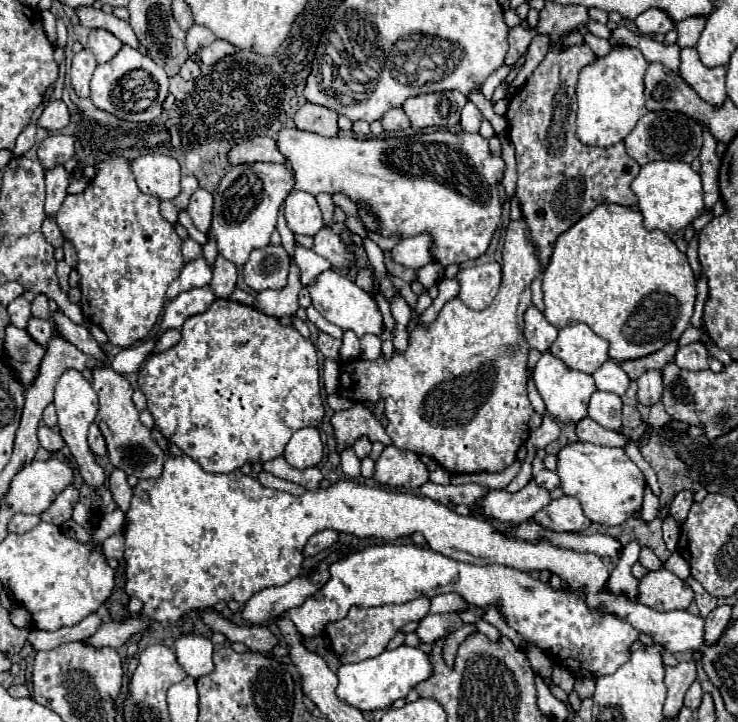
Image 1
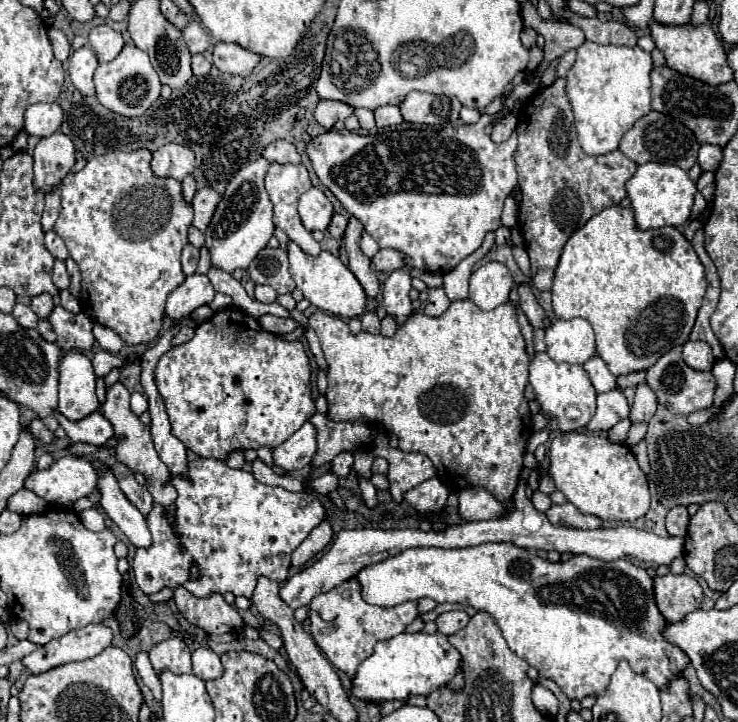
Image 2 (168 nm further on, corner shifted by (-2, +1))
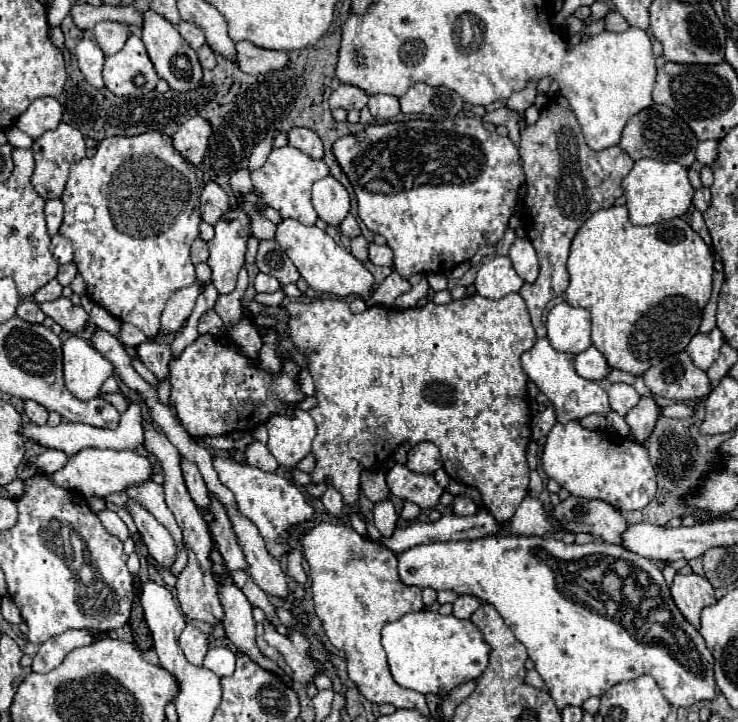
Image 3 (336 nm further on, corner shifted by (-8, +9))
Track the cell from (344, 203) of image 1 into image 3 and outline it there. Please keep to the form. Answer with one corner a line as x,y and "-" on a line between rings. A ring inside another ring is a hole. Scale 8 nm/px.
364,236
354,238
354,240
350,242
350,252
352,252
360,262
368,260
368,240
366,240

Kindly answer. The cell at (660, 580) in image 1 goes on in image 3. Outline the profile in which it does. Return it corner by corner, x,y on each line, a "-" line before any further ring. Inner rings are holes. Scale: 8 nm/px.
678,574
674,578
670,592
672,592
674,604
694,628
700,628
702,608
716,604
712,584
704,576
698,576
698,574
688,574
688,576

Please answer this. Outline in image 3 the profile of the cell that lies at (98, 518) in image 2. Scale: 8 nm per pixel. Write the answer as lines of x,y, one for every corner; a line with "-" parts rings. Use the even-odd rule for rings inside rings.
104,510
104,512
100,512
100,514
98,514
98,518
100,518
102,526
104,526
112,536
120,538
122,542
130,536
130,532
128,532
126,524
122,522
122,518
120,518
116,512
112,512
112,510

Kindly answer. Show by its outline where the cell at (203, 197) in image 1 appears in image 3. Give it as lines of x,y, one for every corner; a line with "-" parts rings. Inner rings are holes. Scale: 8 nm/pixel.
208,182
200,196
200,210
202,218
214,226
228,210
228,194
216,182

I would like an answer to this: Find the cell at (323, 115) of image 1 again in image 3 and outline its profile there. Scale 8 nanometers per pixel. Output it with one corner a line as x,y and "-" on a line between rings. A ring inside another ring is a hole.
340,84
338,90
330,96
330,108
344,108
344,110
362,110
368,102
368,94
352,84

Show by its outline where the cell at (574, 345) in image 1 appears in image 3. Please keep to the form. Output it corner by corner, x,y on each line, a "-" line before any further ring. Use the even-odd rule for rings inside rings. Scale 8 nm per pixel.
566,302
556,304
546,318
548,340
554,350
580,354
592,346
590,340
590,312
574,308

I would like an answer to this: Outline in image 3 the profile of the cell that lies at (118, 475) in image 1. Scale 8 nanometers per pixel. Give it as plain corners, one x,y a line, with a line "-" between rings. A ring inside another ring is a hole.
144,482
142,486
134,486
134,488
128,488
126,494
136,500
140,506
144,506
160,524
166,526
166,530
172,534
172,538
176,540
178,548
184,546
182,542
182,530
180,526
176,524
174,520
174,514
168,510
166,502
164,502
164,488
156,482

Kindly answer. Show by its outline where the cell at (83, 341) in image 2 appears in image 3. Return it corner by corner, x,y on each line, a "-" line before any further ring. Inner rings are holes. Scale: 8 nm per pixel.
58,298
54,302
44,302
40,304
40,310
50,316
54,322
58,322
64,330
68,332
78,332
86,326
88,322
88,314
84,312
82,306
72,306
72,302
68,298

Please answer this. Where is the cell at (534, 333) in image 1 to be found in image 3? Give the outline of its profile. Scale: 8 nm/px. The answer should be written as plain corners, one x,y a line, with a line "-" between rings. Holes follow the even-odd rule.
516,238
510,246
508,258
514,264
514,270
524,282
534,282
538,278
538,256
528,238

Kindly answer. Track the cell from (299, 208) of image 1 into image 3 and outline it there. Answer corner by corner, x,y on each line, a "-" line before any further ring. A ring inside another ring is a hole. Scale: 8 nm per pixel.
328,176
312,186
312,204
318,218
330,226
340,226
350,212
350,194
336,178

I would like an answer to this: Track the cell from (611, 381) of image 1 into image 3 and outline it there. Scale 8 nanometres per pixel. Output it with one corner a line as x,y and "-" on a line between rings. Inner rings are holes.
594,346
576,354
574,368
576,368
576,374
586,380
602,380
610,372
606,358

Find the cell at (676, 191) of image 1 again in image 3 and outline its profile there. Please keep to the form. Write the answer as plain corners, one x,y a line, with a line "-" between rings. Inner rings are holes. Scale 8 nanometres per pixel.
642,158
634,162
634,168
622,182
622,190
626,196
630,222
636,226
654,224
660,222
660,218
672,220
686,214
694,196
694,188
688,182
688,174
684,166
680,166
678,162
660,162
652,158

